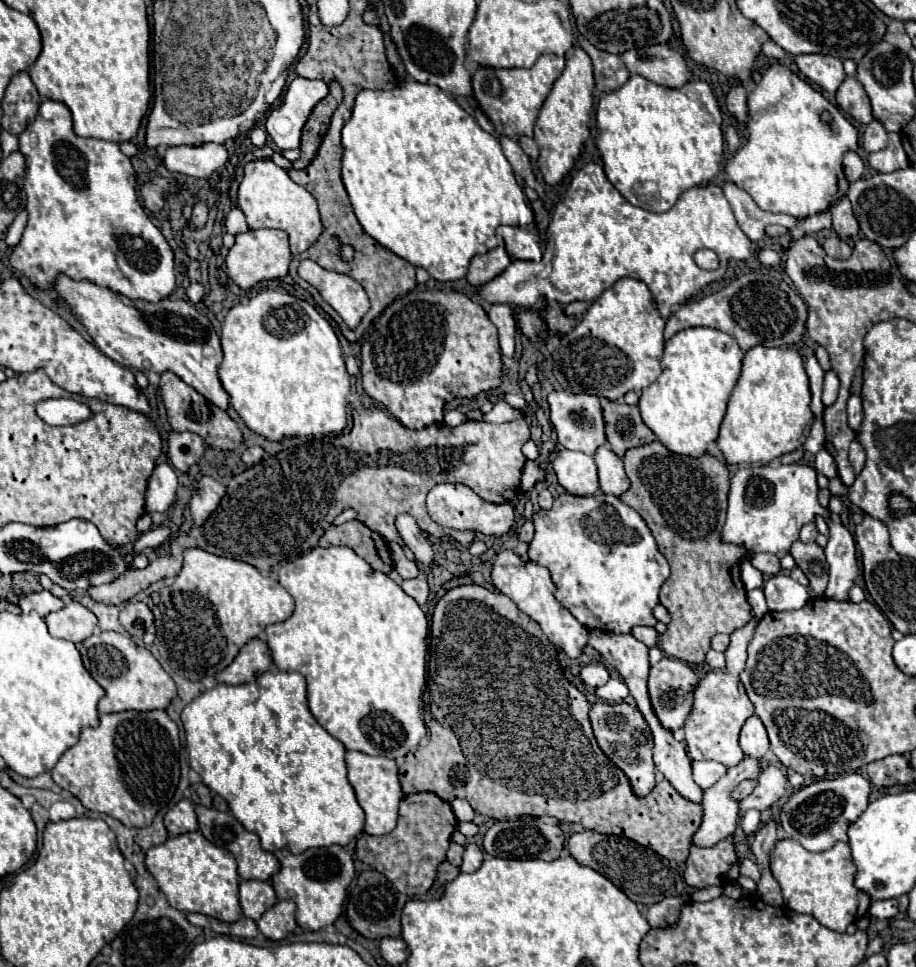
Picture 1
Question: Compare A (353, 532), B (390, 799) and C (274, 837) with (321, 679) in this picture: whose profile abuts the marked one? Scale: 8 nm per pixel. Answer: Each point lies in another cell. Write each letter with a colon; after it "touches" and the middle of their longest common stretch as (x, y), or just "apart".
A: touches (356, 554)
B: touches (372, 755)
C: touches (305, 681)

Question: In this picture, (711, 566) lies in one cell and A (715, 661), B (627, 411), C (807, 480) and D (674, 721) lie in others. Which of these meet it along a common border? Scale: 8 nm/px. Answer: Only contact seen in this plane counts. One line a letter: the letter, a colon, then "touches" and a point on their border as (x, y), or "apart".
A: touches (705, 655)
B: touches (637, 446)
C: touches (725, 520)
D: touches (680, 658)

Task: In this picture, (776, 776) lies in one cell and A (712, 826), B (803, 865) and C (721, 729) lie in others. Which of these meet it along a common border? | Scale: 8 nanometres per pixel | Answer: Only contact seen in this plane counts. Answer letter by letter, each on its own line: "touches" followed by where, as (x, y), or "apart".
A: touches (738, 810)
B: apart
C: apart

